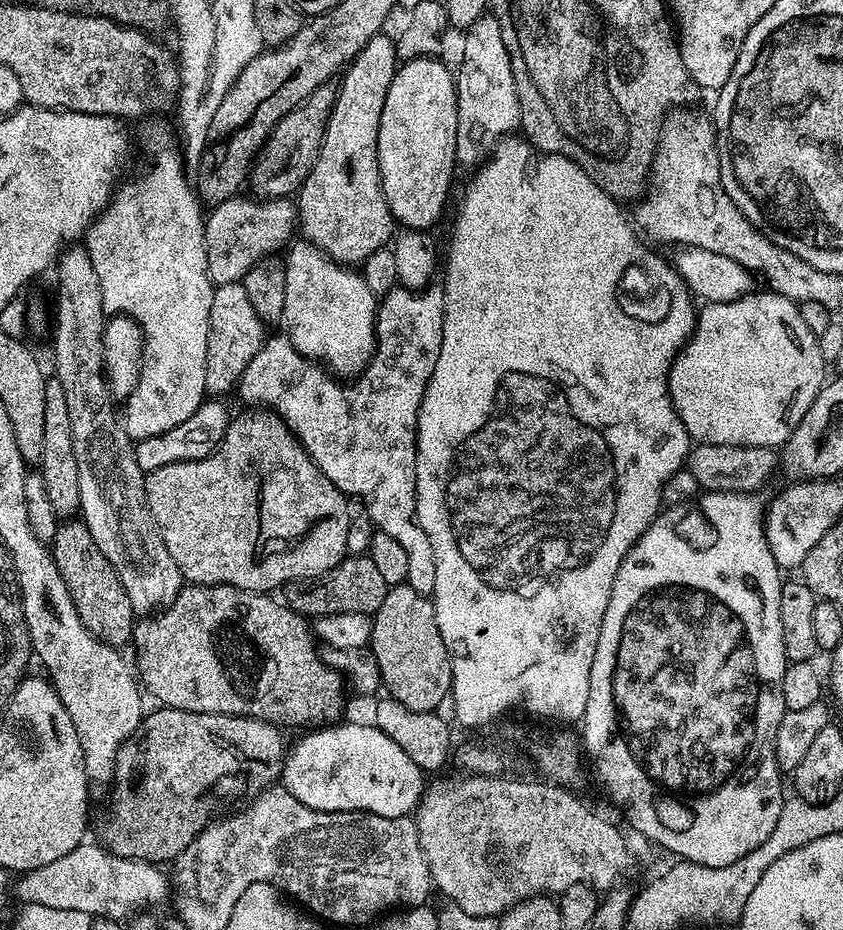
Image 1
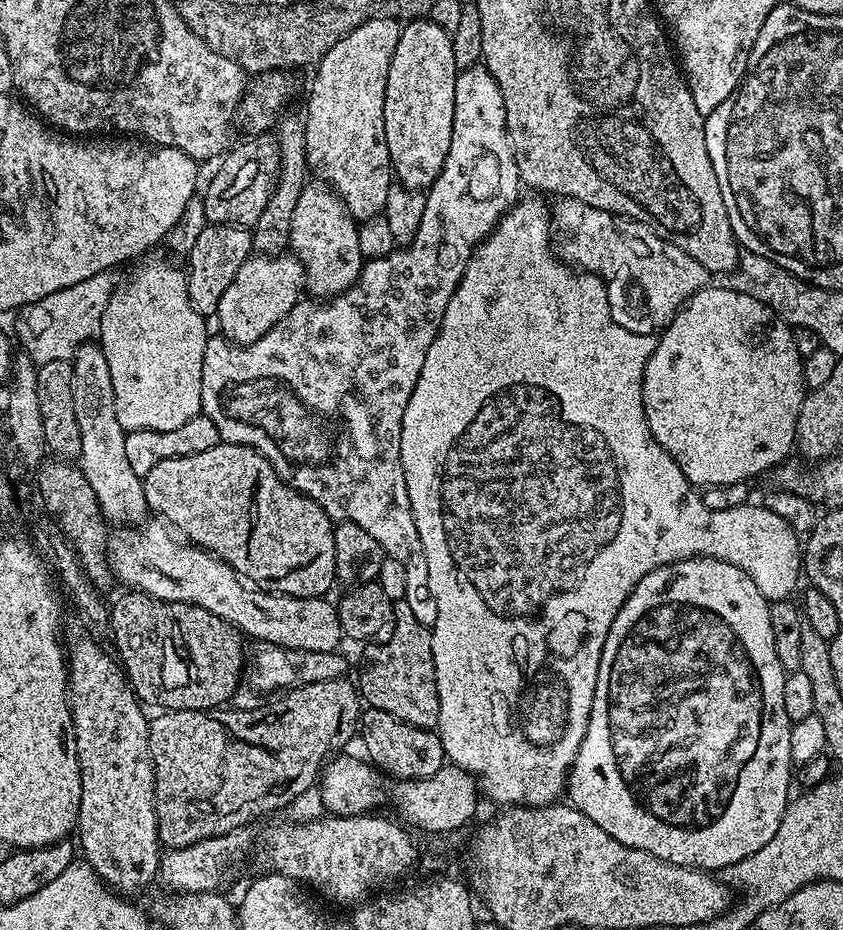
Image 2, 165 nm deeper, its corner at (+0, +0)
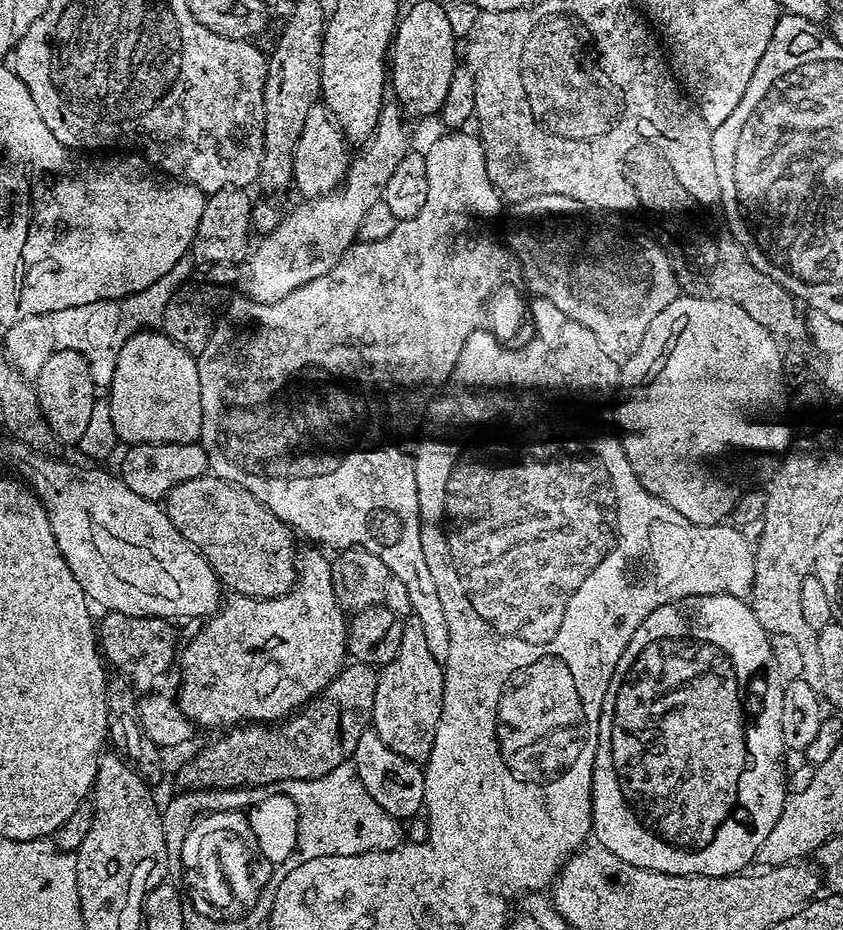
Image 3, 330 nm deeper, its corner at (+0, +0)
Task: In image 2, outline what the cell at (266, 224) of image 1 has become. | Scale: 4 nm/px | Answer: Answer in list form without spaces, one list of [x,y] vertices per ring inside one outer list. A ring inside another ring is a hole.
[[[209,224],[204,228],[202,234],[198,234],[198,242],[194,242],[194,246],[186,254],[190,306],[194,306],[200,316],[215,317],[226,286],[234,282],[234,274],[238,274],[238,270],[251,255],[252,234],[249,229],[237,228],[235,224]]]

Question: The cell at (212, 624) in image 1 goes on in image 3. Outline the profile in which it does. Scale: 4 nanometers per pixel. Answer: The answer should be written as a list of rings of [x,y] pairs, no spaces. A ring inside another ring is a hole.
[[[105,611],[104,621],[98,624],[98,643],[101,653],[106,657],[107,663],[112,664],[119,675],[125,676],[130,681],[132,687],[137,690],[155,689],[156,683],[168,672],[168,667],[173,667],[174,661],[178,656],[178,644],[176,648],[176,632],[167,619],[162,617],[130,617],[126,614]]]

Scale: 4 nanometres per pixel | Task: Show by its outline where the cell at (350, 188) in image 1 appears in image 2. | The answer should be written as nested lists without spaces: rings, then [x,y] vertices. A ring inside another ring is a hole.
[[[370,18],[350,34],[346,34],[315,65],[316,77],[308,92],[308,116],[303,117],[306,134],[308,171],[317,181],[323,182],[340,197],[353,220],[363,222],[381,215],[386,206],[386,194],[394,183],[390,150],[386,146],[384,129],[384,103],[386,78],[390,62],[398,46],[402,24],[390,18]]]

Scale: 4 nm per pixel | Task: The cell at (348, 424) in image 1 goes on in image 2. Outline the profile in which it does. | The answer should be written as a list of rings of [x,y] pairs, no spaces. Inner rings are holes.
[[[477,66],[463,69],[457,75],[454,86],[454,134],[450,134],[450,154],[446,154],[442,174],[438,174],[438,178],[433,182],[432,187],[427,189],[426,214],[422,214],[418,234],[412,239],[411,245],[397,247],[382,258],[367,261],[364,267],[360,269],[360,277],[357,278],[355,284],[351,284],[345,292],[331,297],[327,302],[313,302],[308,298],[301,299],[299,304],[292,307],[290,314],[286,314],[286,318],[282,318],[282,322],[278,322],[269,332],[262,334],[262,338],[258,338],[258,342],[242,345],[233,344],[219,334],[212,334],[209,335],[206,350],[202,354],[202,402],[200,406],[203,415],[208,416],[210,422],[214,422],[214,426],[218,426],[221,441],[225,444],[241,444],[254,448],[254,438],[256,438],[256,442],[258,442],[256,451],[261,452],[268,459],[270,466],[276,471],[280,480],[304,496],[310,497],[313,502],[320,505],[320,509],[333,522],[349,520],[358,526],[362,526],[362,530],[366,530],[366,534],[370,534],[370,538],[374,538],[374,542],[378,542],[378,546],[382,546],[387,559],[402,562],[402,570],[406,570],[406,594],[404,595],[406,611],[414,614],[414,618],[418,618],[418,622],[422,622],[422,626],[426,629],[431,629],[433,622],[438,618],[438,606],[433,602],[430,594],[430,570],[426,566],[424,547],[418,538],[418,530],[410,506],[410,494],[406,490],[404,471],[401,465],[398,465],[398,470],[360,470],[360,458],[358,458],[360,452],[356,450],[356,444],[350,438],[354,438],[354,436],[397,436],[399,440],[402,438],[402,414],[406,410],[406,402],[410,402],[410,394],[414,394],[414,386],[418,386],[418,378],[422,374],[422,362],[426,362],[426,350],[430,350],[430,342],[434,342],[434,338],[442,326],[442,314],[454,294],[454,290],[460,284],[460,279],[470,262],[472,253],[496,229],[496,223],[507,214],[509,208],[517,203],[518,197],[521,195],[521,193],[519,194],[520,191],[522,191],[522,185],[518,166],[514,162],[512,147],[508,141],[506,106],[502,102],[502,92],[498,90],[498,84],[494,82],[494,78],[487,68]],[[270,436],[302,436],[294,446],[294,458],[280,458],[280,454],[276,450],[276,442],[270,440]]]

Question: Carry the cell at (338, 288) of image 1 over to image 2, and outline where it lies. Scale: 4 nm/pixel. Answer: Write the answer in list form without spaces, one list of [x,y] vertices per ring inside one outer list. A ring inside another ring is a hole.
[[[323,182],[305,183],[302,194],[298,194],[298,206],[294,206],[288,242],[291,251],[304,268],[304,288],[312,291],[311,295],[316,298],[331,298],[345,292],[351,284],[355,284],[360,277],[360,269],[366,263],[363,254],[358,250],[357,221],[353,220],[340,197]]]

